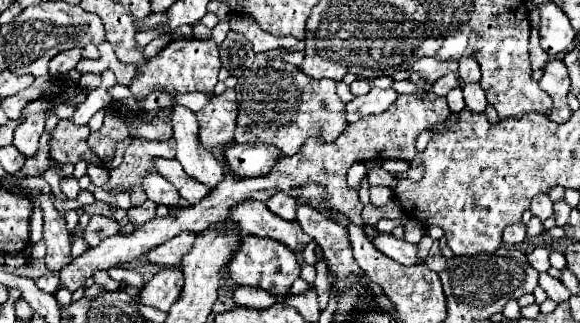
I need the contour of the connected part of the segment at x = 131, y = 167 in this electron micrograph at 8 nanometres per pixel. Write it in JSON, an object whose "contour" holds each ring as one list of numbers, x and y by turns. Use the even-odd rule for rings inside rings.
{"contour":[[133,138,123,154,123,162,111,170,111,178,105,184,105,190,123,186,123,190,133,190,131,204,143,204,147,200,145,190,141,188,141,178,147,170,155,170,151,158,175,158,175,142,149,142,143,138]]}

